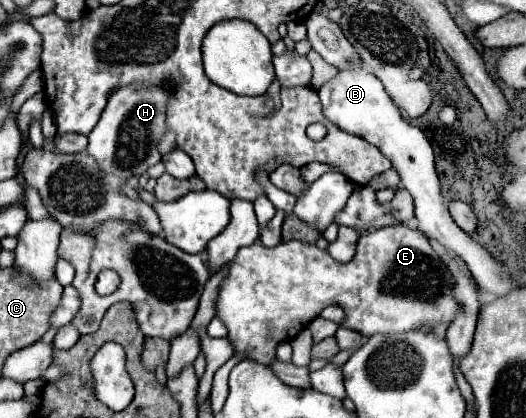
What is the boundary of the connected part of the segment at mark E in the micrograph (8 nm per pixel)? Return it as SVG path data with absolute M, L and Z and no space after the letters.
M392 226L362 234L356 256L348 264L332 260L332 256L316 244L298 240L282 240L274 248L266 248L258 242L240 248L226 280L220 286L216 314L224 320L228 340L238 354L252 362L270 366L276 360L276 348L298 336L326 306L340 306L346 312L344 326L370 338L378 332L408 332L436 322L450 324L458 304L452 298L452 276L438 254L430 248L428 238L408 226Z

